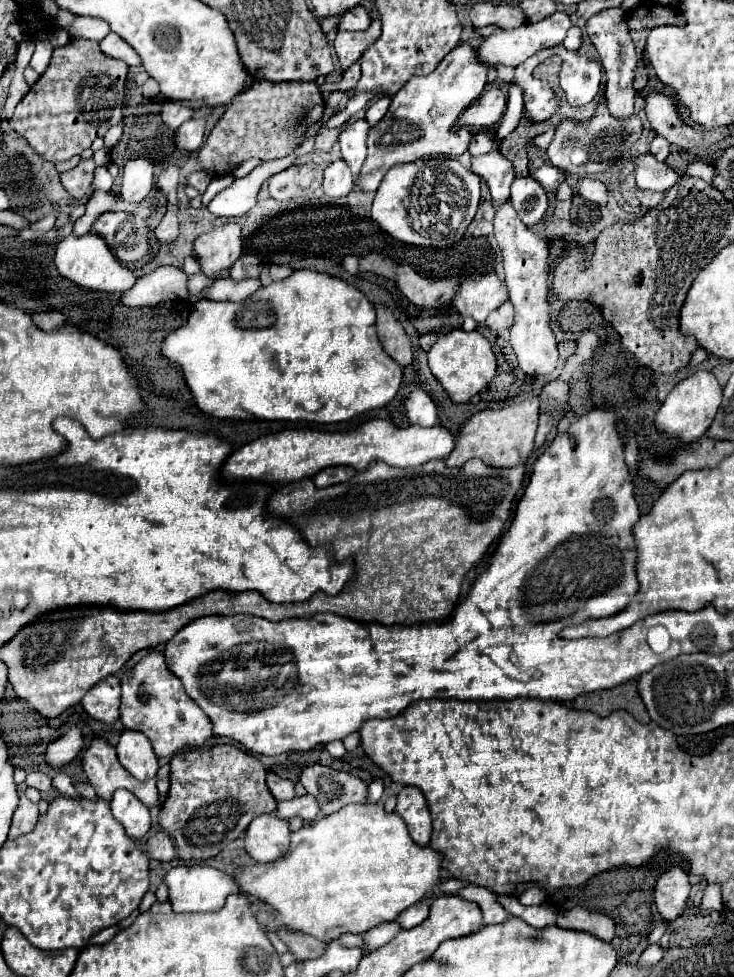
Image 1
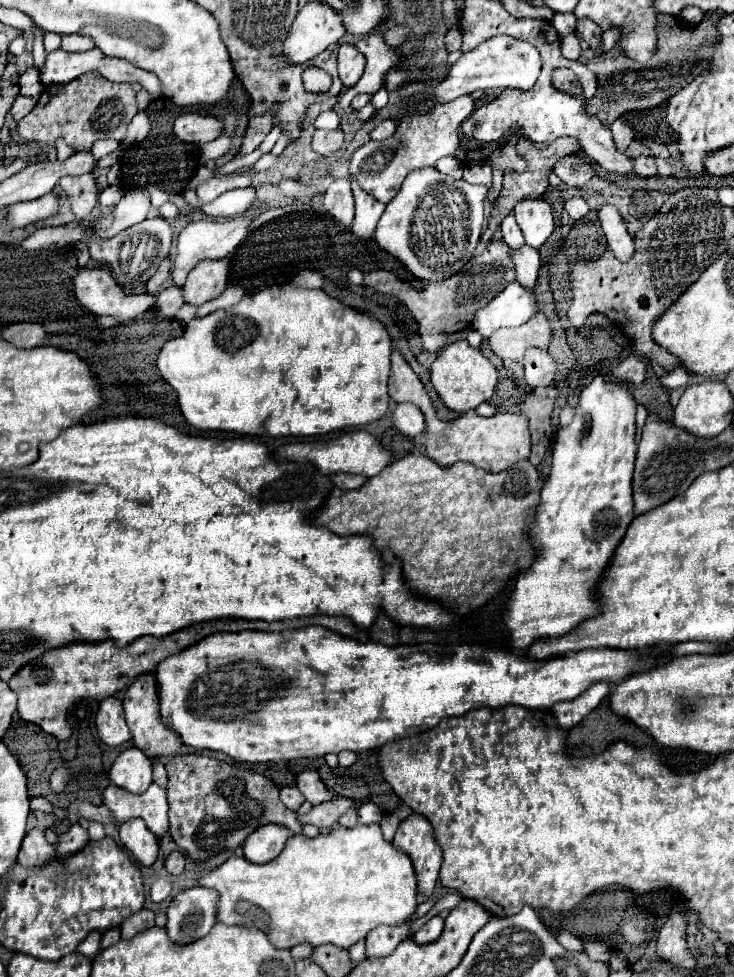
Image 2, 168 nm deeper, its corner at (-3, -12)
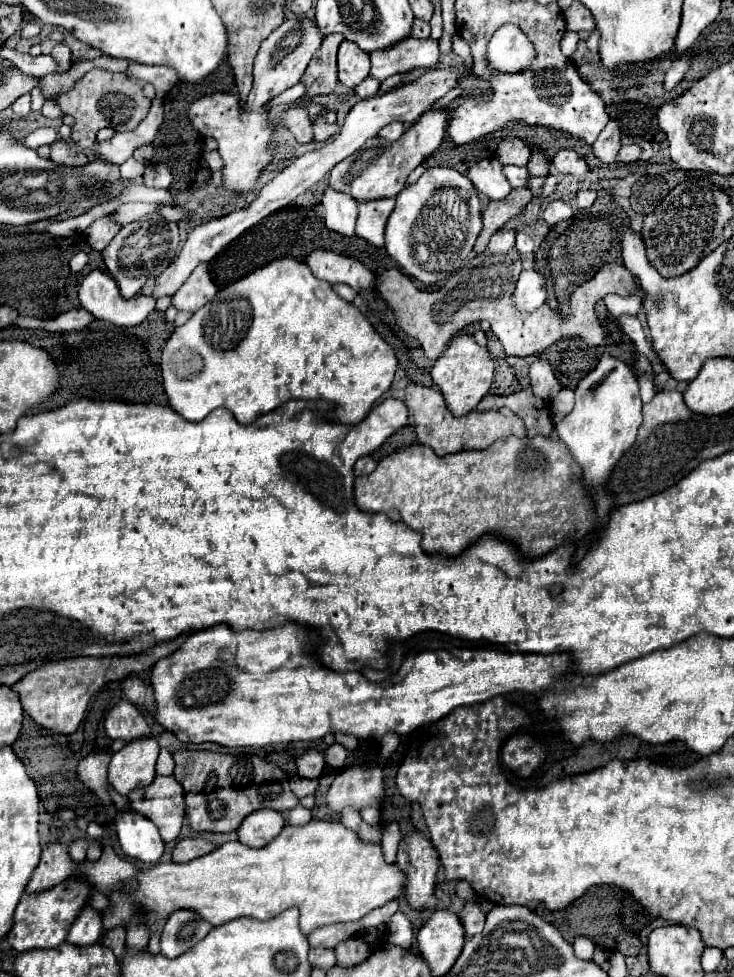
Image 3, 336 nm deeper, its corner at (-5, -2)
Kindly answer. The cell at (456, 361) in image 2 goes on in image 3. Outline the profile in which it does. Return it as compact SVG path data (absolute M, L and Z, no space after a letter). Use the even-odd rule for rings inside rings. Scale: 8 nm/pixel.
M458 334L450 340L446 352L436 360L430 376L444 394L444 400L452 414L464 416L472 412L478 406L478 402L490 392L494 378L494 360L490 352L484 346L478 346L470 334Z

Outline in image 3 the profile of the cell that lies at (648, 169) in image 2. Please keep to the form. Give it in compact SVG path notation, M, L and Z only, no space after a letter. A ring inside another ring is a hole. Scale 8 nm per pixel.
M638 144L622 146L618 156L616 156L616 162L638 162L640 156L642 156L642 148Z

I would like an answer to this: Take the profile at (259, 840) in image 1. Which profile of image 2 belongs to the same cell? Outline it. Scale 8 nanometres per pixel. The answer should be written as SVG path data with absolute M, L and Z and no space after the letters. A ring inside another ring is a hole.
M266 824L258 830L254 830L246 842L244 858L248 858L254 864L266 864L268 860L274 860L286 846L286 840L290 838L290 832L278 824Z

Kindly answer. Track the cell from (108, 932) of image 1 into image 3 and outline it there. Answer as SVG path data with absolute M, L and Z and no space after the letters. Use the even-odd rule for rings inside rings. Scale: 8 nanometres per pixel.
M88 906L88 910L84 910L84 914L80 918L76 918L76 926L72 926L72 930L68 932L68 942L70 944L78 944L78 946L88 946L88 944L96 944L100 940L104 932L102 926L102 914L98 910L94 910L92 906Z

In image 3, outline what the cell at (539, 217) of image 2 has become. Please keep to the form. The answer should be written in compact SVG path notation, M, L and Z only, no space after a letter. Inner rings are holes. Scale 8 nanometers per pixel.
M554 200L554 202L550 202L550 204L546 206L546 210L544 210L544 222L546 222L548 226L554 226L554 224L558 224L558 222L562 222L562 220L568 220L572 214L574 214L574 210L572 210L566 202Z

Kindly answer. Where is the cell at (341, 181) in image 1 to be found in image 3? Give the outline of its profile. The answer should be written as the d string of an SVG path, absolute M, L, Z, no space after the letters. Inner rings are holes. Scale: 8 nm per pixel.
M328 186L322 202L316 204L316 212L324 218L328 230L334 230L344 236L354 234L354 224L358 216L358 200L354 200L350 194L338 192Z

